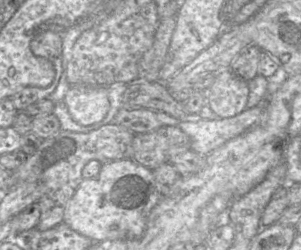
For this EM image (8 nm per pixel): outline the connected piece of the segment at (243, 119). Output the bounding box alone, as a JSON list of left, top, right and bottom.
[178,98,268,156]

